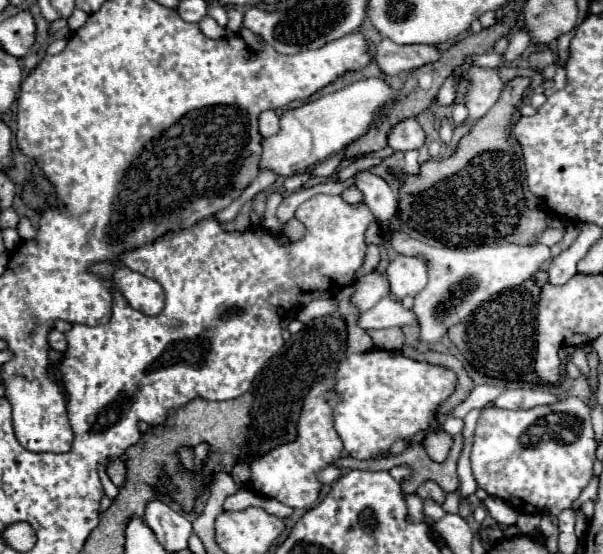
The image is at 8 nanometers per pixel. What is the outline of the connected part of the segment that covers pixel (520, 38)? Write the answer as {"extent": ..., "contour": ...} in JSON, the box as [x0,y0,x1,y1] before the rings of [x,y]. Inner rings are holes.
{"extent":[504,27,530,61],"contour":[[[522,27],[520,31],[516,31],[516,33],[512,35],[510,45],[508,45],[506,53],[504,53],[504,59],[506,59],[506,61],[516,59],[518,55],[526,53],[526,49],[528,49],[528,47],[530,47],[530,33],[528,33],[528,31]]]}

